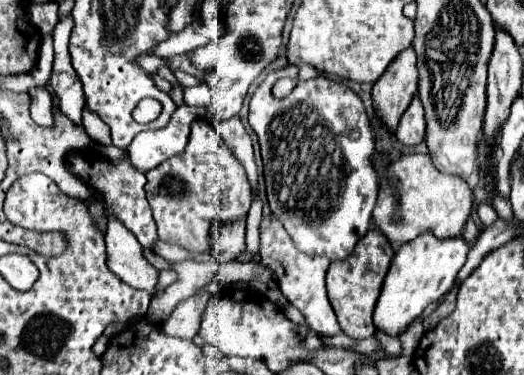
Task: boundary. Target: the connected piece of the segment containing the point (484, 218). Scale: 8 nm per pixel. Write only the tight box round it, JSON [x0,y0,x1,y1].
[475,203,497,227]

